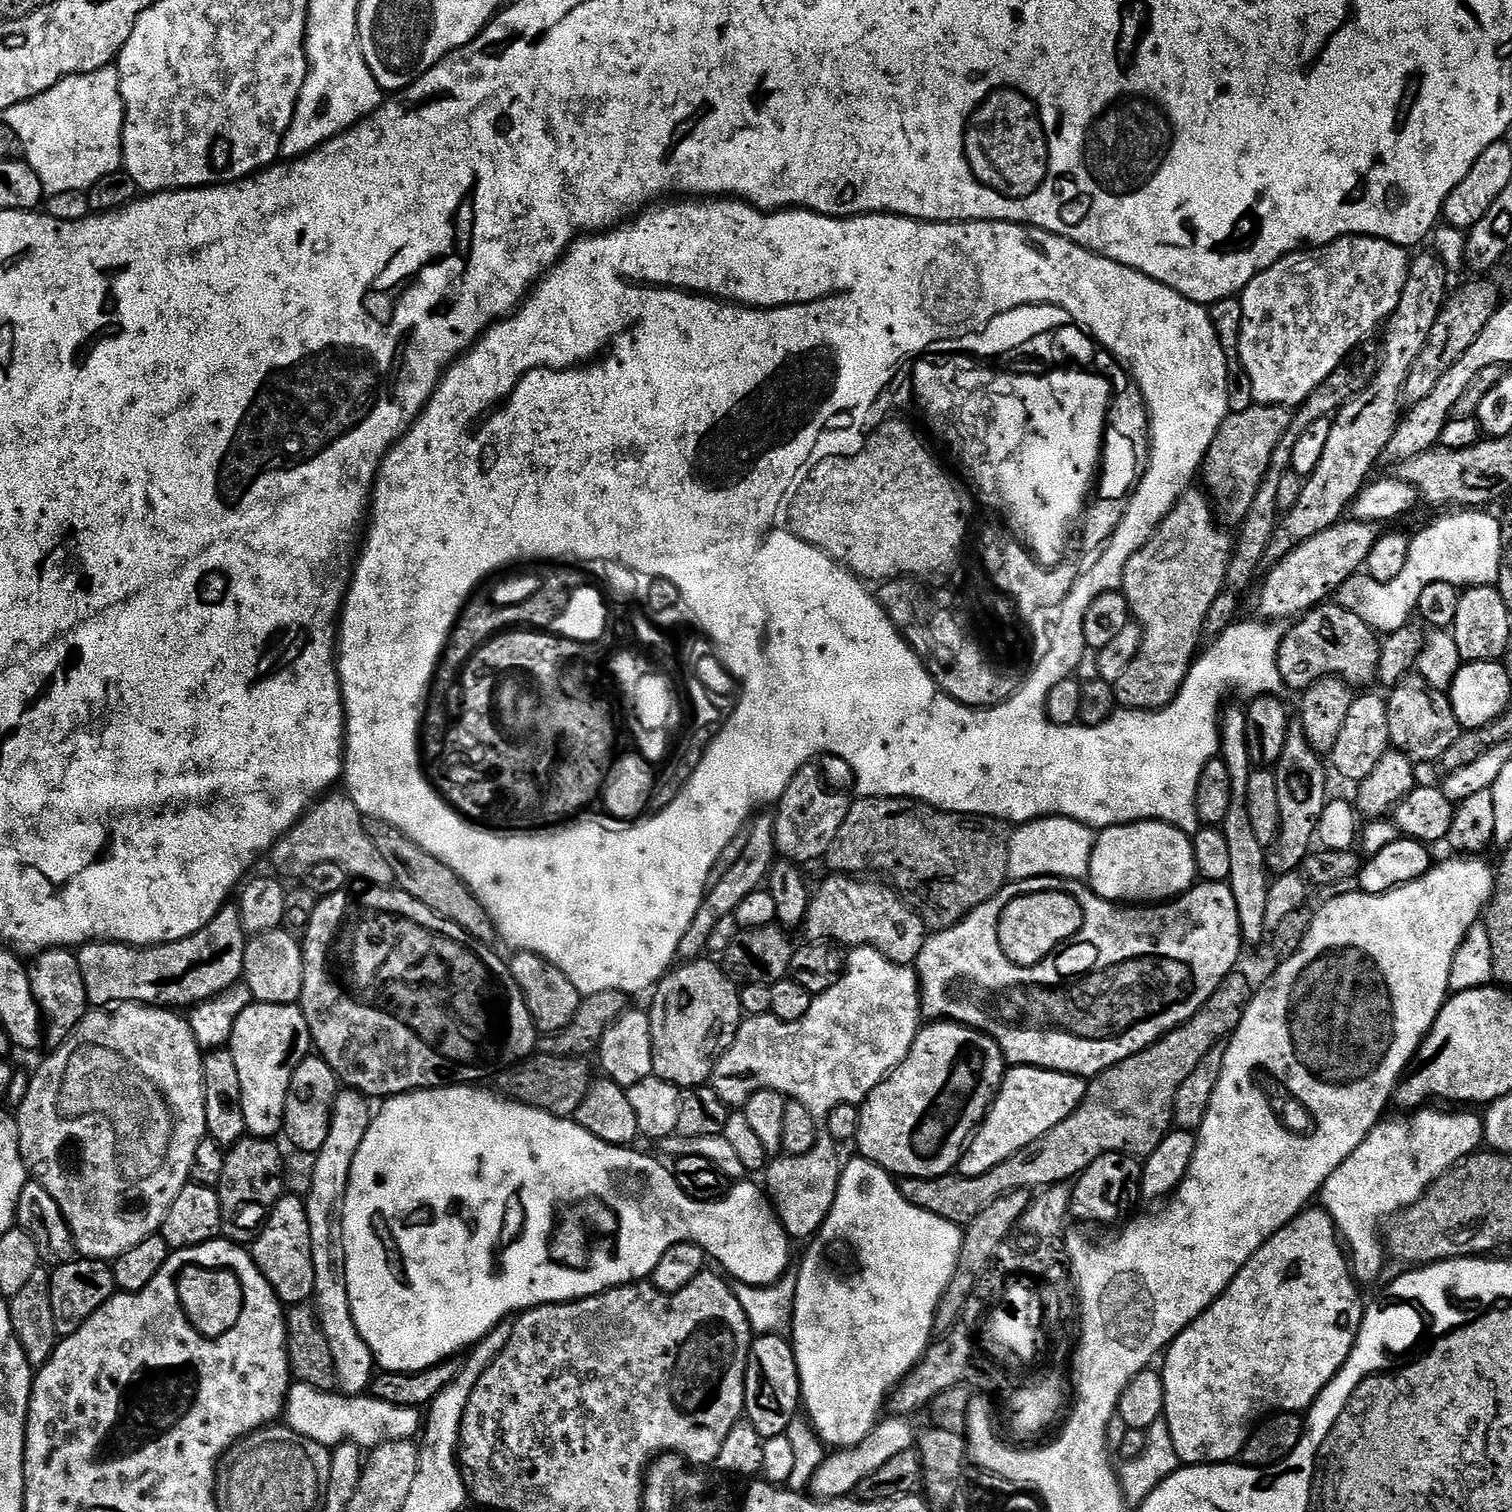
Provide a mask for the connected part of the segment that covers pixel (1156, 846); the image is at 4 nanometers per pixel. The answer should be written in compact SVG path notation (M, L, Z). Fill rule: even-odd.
M1140 820L1136 824L1113 824L1112 827L1103 829L1095 837L1092 846L1092 857L1090 858L1090 870L1086 877L1086 883L1093 892L1099 894L1103 900L1111 900L1119 902L1125 906L1152 906L1157 902L1172 902L1177 896L1184 895L1189 892L1197 883L1198 873L1196 870L1196 855L1192 849L1193 841L1190 839L1189 833L1183 832L1181 828L1175 828L1173 824L1164 824L1160 820Z

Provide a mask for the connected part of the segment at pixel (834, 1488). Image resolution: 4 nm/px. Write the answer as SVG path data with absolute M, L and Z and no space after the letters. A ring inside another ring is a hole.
M887 1417L879 1421L858 1447L839 1449L825 1457L823 1463L811 1478L809 1491L815 1499L837 1500L849 1497L860 1482L874 1474L875 1470L890 1462L895 1455L911 1451L916 1442L909 1419L903 1417ZM888 1419L888 1420L887 1420Z

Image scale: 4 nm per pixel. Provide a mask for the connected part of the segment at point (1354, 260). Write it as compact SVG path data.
M1341 236L1333 244L1324 244L1321 248L1310 248L1298 252L1292 252L1289 256L1283 256L1278 262L1271 264L1266 270L1262 270L1249 282L1240 293L1238 299L1242 306L1242 326L1240 327L1240 350L1238 359L1252 383L1252 396L1256 404L1279 404L1281 406L1303 405L1310 396L1317 395L1318 390L1328 379L1335 377L1341 365L1353 355L1351 353L1364 340L1364 335L1376 324L1379 316L1388 318L1399 306L1400 296L1408 281L1408 269L1410 256L1399 244L1391 244L1389 240L1379 240L1376 236Z

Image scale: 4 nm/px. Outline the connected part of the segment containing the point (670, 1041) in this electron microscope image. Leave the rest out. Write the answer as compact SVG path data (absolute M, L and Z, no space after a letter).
M701 958L691 962L681 963L679 966L673 967L671 971L665 975L664 979L655 985L654 993L656 997L652 1000L652 1008L648 1012L648 1021L650 1022L650 1034L652 1035L652 1075L659 1080L665 1080L671 1084L675 1084L681 1090L690 1088L699 1088L707 1085L712 1078L714 1066L723 1058L725 1050L734 1042L734 1038L738 1034L742 1023L742 1009L740 1006L740 994L737 985L734 983L733 977L724 971L719 963L711 964L711 959Z

